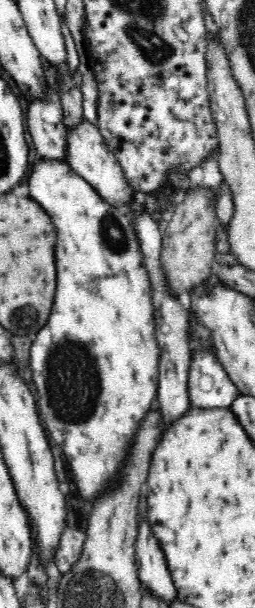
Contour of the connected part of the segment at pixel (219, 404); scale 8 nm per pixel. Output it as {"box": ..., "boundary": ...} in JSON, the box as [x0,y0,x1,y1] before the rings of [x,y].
{"box":[188,348,239,410],"boundary":[[[198,348],[191,355],[188,391],[192,407],[201,410],[227,410],[239,396],[237,387],[231,383],[217,356],[200,352]]]}

